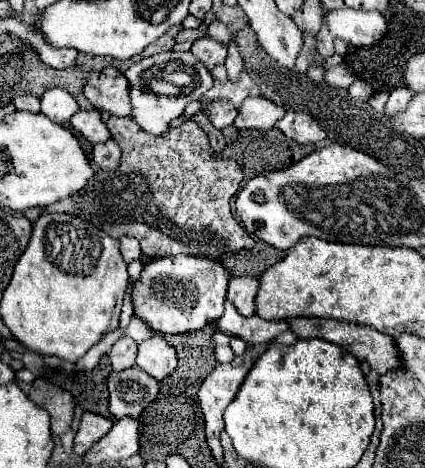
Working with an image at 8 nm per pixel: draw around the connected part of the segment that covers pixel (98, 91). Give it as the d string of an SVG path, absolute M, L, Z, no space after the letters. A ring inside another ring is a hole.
M91 73L85 87L85 97L95 105L95 109L109 111L117 117L127 117L133 111L129 99L129 81L125 75L107 77L103 73Z

